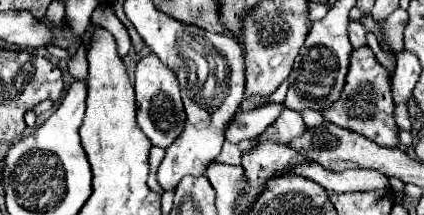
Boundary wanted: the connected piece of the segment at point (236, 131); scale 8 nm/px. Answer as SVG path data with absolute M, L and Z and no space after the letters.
M279 103L261 105L253 111L239 111L235 119L225 129L225 139L231 143L239 143L243 139L257 139L275 119L281 115L285 107Z

